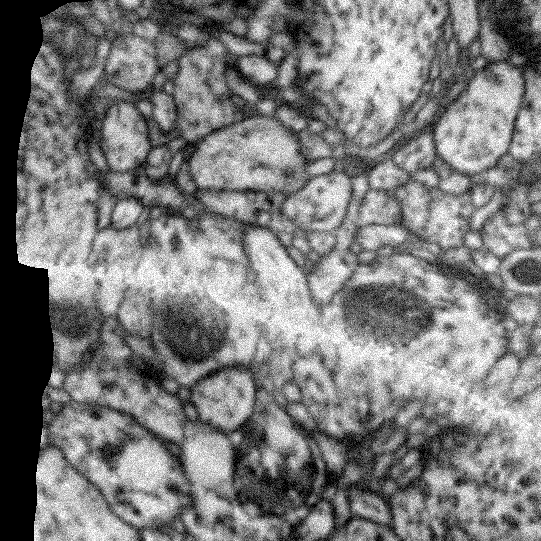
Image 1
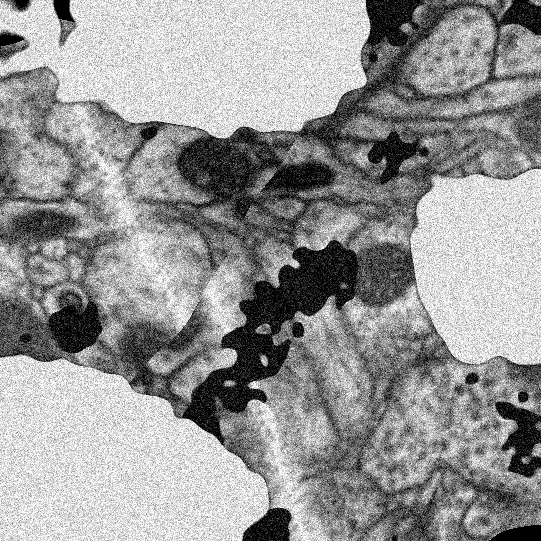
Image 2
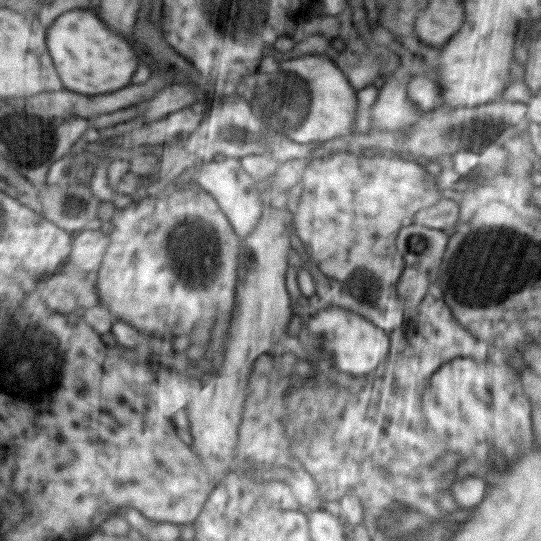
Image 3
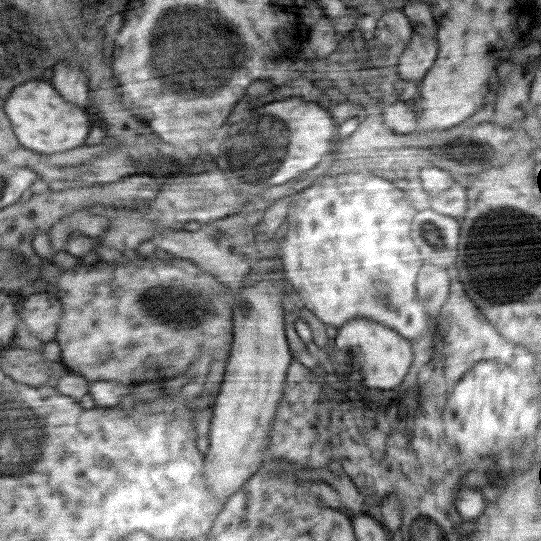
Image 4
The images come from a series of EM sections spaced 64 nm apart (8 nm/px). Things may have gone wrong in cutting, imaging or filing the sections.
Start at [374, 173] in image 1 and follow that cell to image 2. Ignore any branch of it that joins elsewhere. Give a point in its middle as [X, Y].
[364, 127]

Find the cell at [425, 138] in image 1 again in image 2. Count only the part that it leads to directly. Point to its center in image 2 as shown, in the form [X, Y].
[495, 96]

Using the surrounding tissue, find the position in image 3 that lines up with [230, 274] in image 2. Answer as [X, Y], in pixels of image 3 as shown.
[318, 238]

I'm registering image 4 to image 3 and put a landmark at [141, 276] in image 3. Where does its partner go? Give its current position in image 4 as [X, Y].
[114, 336]

